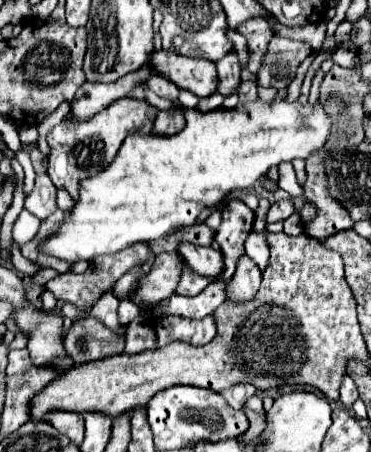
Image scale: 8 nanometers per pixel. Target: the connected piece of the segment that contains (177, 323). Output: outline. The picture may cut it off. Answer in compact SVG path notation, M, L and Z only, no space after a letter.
M163 316L155 320L159 348L169 342L187 342L191 346L203 346L215 336L215 320L207 316L203 320L187 320L179 316Z

